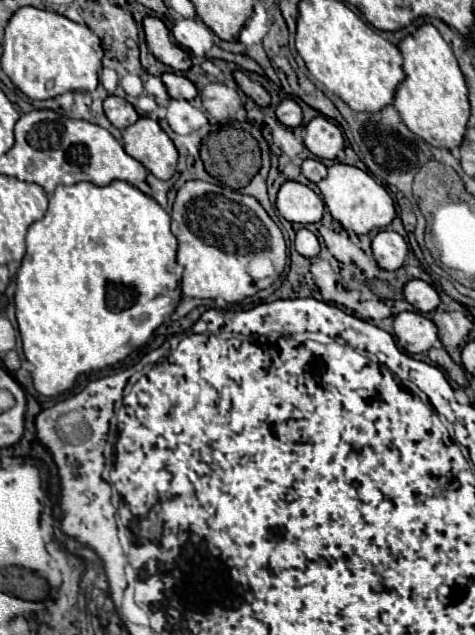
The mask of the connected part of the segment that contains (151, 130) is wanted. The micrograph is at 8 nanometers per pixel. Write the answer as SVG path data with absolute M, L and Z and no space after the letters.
M141 117L123 131L125 151L145 165L157 179L171 179L177 171L179 153L157 121Z

